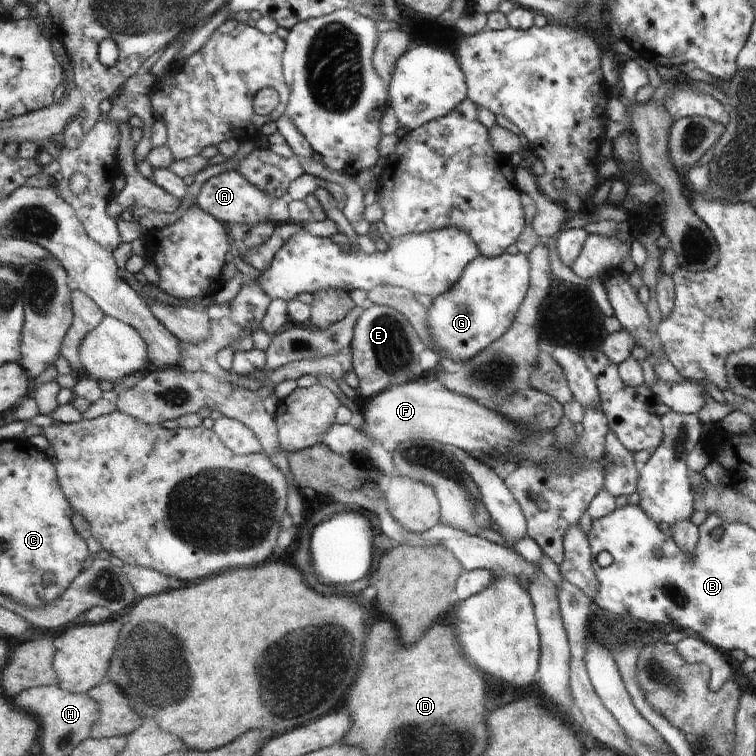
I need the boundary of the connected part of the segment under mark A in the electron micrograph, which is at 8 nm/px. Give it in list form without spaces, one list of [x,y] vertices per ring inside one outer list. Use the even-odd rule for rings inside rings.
[[[223,171],[205,181],[197,195],[195,204],[202,210],[210,213],[224,224],[256,224],[270,220],[275,225],[292,224],[290,220],[290,198],[270,198],[260,192],[254,184],[250,184],[242,174],[237,171]]]

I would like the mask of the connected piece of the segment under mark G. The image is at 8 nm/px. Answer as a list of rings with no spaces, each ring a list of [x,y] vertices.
[[[505,252],[504,255],[496,256],[496,258],[478,256],[465,269],[464,274],[454,287],[433,298],[432,306],[427,308],[427,330],[433,342],[433,351],[440,360],[444,358],[444,360],[452,360],[452,362],[465,362],[468,359],[475,359],[494,340],[500,339],[508,332],[529,292],[528,270],[532,270],[529,258],[520,252],[516,252],[516,254]]]

